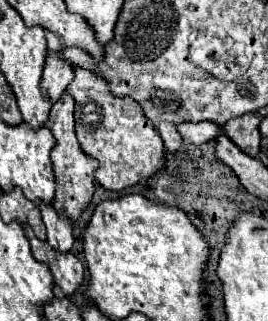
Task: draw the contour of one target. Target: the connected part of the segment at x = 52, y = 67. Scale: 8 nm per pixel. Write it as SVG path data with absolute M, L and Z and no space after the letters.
M51 53L45 61L43 77L41 77L41 91L49 97L51 103L61 99L71 79L73 79L73 65L63 61L59 53Z

